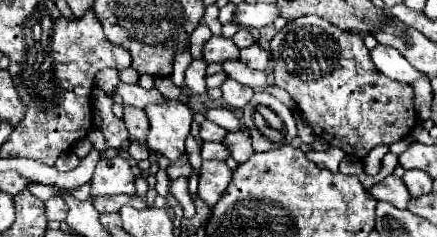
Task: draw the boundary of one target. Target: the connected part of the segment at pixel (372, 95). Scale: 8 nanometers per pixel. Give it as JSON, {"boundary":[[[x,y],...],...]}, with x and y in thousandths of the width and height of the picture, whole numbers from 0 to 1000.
{"boundary":[[[691,68],[682,84],[659,93],[622,160],[618,228],[627,253],[632,363],[650,371],[668,405],[714,557],[737,582],[751,616],[773,616],[801,658],[838,667],[851,624],[911,599],[929,582],[952,532],[947,371],[938,354],[892,338],[888,321],[870,312],[860,278],[851,278],[847,211],[833,194],[828,143],[778,127],[773,110],[760,110],[755,93],[728,68]]]}

